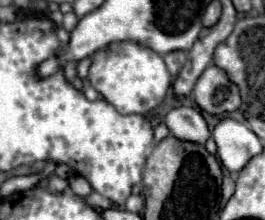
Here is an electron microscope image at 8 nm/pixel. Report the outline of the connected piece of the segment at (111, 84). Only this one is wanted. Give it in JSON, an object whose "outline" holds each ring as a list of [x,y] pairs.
{"outline":[[[122,41],[116,45],[108,45],[104,49],[98,49],[92,55],[92,67],[90,67],[88,79],[102,93],[102,97],[116,107],[120,115],[152,111],[162,103],[172,81],[162,55],[152,53],[152,49],[144,49],[132,41]]]}

